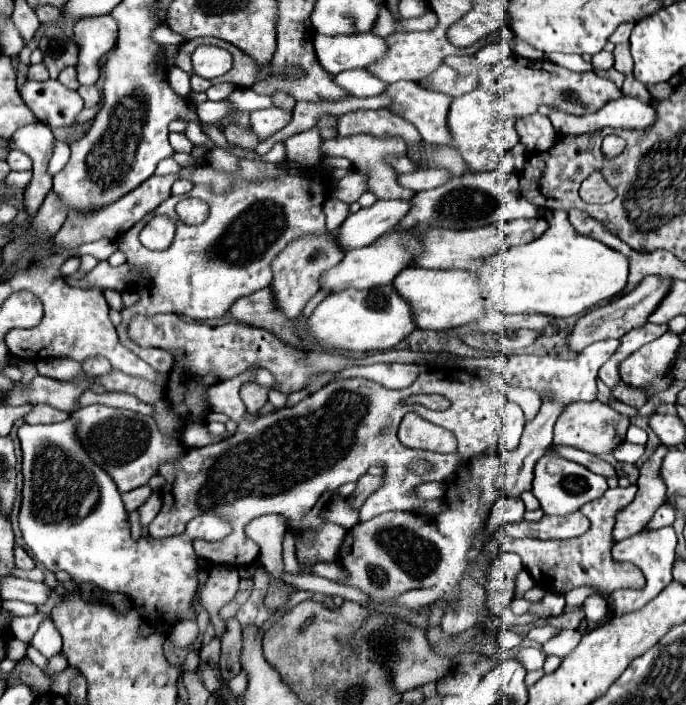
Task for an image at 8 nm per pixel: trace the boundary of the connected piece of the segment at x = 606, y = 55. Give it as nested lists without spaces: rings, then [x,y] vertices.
[[[601,50],[599,54],[595,54],[593,56],[593,66],[595,66],[595,70],[607,70],[607,68],[611,68],[613,66],[613,54],[609,52],[609,50]]]

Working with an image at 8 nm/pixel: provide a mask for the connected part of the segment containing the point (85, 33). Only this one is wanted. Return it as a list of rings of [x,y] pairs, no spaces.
[[[111,16],[83,18],[75,24],[73,40],[79,46],[79,84],[95,84],[99,78],[99,62],[117,40],[117,22]]]

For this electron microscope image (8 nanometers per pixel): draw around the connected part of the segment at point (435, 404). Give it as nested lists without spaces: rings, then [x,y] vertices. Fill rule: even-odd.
[[[418,394],[413,395],[408,400],[409,403],[417,403],[422,404],[426,407],[428,407],[431,410],[434,411],[443,411],[446,410],[451,403],[449,400],[444,398],[443,396],[437,395],[437,394]]]

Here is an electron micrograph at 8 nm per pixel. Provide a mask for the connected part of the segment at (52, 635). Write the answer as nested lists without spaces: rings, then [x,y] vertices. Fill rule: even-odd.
[[[45,620],[39,626],[39,630],[35,632],[35,636],[31,640],[31,646],[37,648],[47,658],[61,652],[61,636],[59,636],[59,632],[57,632],[57,628],[55,628],[55,624],[51,620]]]

